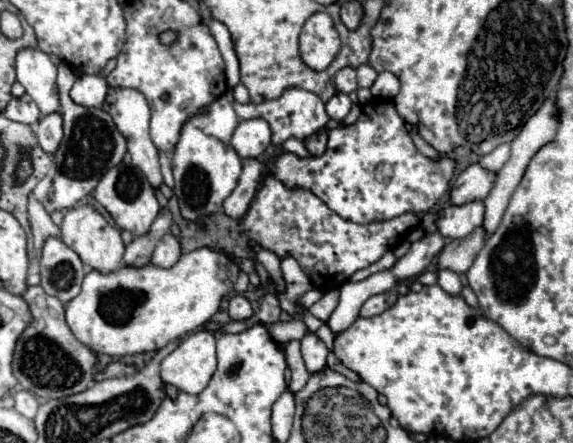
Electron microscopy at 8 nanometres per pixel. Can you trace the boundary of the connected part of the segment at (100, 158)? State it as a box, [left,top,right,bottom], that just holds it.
[46,62,126,212]

